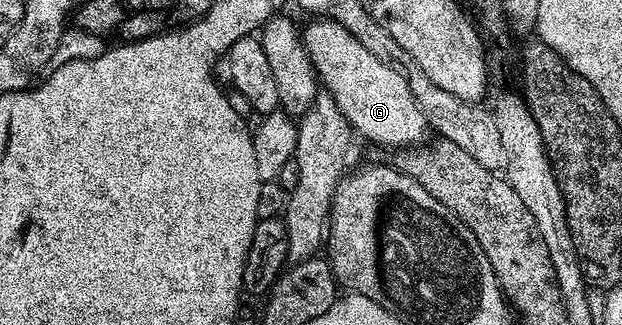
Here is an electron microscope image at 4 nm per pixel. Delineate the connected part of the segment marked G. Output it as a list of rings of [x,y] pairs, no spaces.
[[[330,18],[311,20],[307,27],[302,27],[301,35],[316,79],[330,94],[337,108],[341,108],[345,120],[358,137],[360,134],[379,146],[407,146],[403,148],[411,148],[414,142],[424,141],[422,138],[429,134],[427,118],[417,100],[413,100],[413,92],[409,92],[404,71],[381,64],[373,52],[361,45],[357,36]]]

